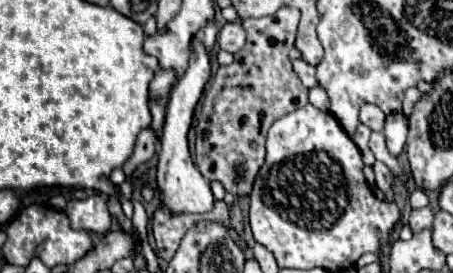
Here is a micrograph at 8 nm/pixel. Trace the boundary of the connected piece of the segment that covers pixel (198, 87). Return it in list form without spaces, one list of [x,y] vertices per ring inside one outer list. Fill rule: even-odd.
[[[192,41],[192,55],[190,65],[184,73],[184,77],[176,83],[176,87],[170,93],[168,105],[166,105],[166,121],[160,137],[160,153],[158,153],[158,189],[162,193],[162,203],[172,213],[206,213],[212,209],[214,195],[210,191],[208,181],[202,177],[202,173],[194,167],[190,149],[188,149],[188,131],[192,125],[194,107],[202,95],[202,89],[206,81],[210,79],[210,57],[206,49],[200,45],[200,41]]]

